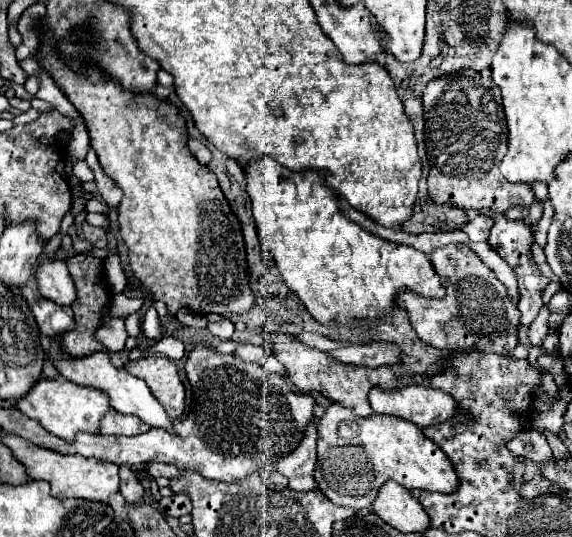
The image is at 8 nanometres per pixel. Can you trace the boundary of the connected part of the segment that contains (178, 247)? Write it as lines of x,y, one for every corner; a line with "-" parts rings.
42,27
42,45
36,59
56,81
66,99
78,109
86,123
90,145
96,151
106,175
110,175
124,191
118,207
118,223
120,235
130,251
130,269
134,277
142,281
154,299
164,301
170,313
176,313
180,307
188,307
190,311
204,315
218,313
222,317
250,311
254,305
254,291
248,285
248,265
240,221
232,213
230,203
224,199
216,175
208,167
200,165
188,151
186,121
178,107
170,101
158,99
152,93
126,91
116,79
108,79
98,67
82,67
80,71
74,71
60,59
60,55
54,55
46,27

